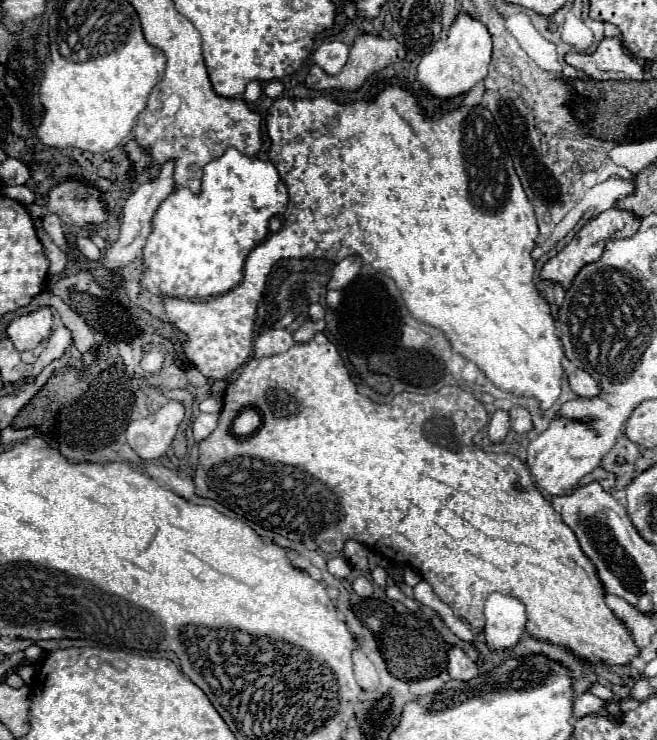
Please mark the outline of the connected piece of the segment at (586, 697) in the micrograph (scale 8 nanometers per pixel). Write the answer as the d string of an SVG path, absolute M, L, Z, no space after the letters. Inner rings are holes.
M584 693L580 697L574 699L574 719L580 719L584 715L592 715L592 713L602 713L604 711L604 705L606 701L590 695L590 693Z

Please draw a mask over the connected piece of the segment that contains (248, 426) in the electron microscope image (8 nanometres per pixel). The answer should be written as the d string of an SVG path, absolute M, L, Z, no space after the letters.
M246 407L238 413L238 417L232 421L232 433L236 437L248 437L262 425L260 413L254 407Z

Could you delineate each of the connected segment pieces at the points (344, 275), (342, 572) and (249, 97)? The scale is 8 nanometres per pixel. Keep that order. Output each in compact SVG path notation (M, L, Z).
M346 257L344 261L340 261L334 267L326 287L328 289L344 289L358 275L358 271L360 271L360 259L358 257Z
M334 557L334 559L328 559L326 567L328 567L328 571L330 571L334 577L338 577L338 579L346 577L346 575L350 573L350 569L352 569L352 567L348 565L348 561L346 561L346 559L342 559L342 557Z
M250 81L250 83L246 85L246 91L244 91L242 99L244 99L246 103L252 103L252 101L256 101L256 99L260 97L260 93L262 93L260 83L258 83L258 81Z

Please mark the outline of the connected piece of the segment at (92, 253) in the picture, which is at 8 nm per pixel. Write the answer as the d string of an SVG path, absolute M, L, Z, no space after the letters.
M78 237L78 239L76 239L76 245L78 245L80 253L86 255L90 261L98 261L100 251L98 251L98 247L96 247L88 237Z

